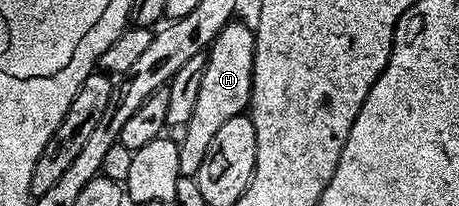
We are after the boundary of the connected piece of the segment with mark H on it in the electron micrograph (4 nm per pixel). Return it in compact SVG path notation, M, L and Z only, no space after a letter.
M234 20L225 25L217 39L210 44L205 54L203 80L199 83L199 97L195 100L195 112L191 112L191 120L185 123L183 133L179 138L179 175L182 178L193 178L199 172L199 164L203 164L203 156L207 156L207 148L211 148L211 140L215 140L215 132L219 132L222 124L227 124L235 116L245 114L249 109L249 97L253 87L253 61L255 60L254 27L240 20Z

